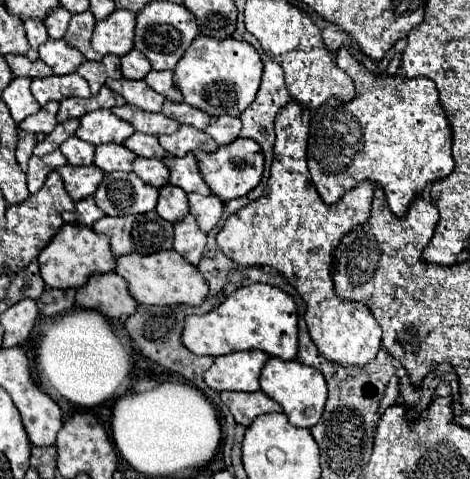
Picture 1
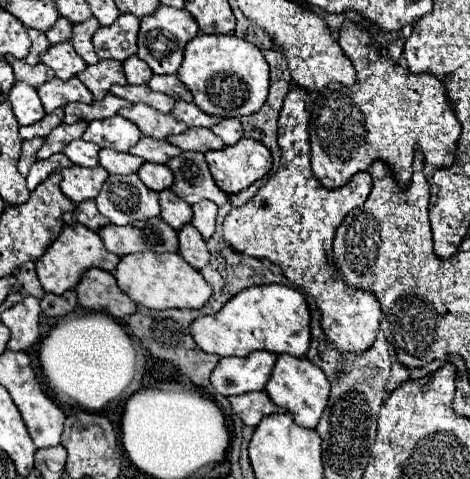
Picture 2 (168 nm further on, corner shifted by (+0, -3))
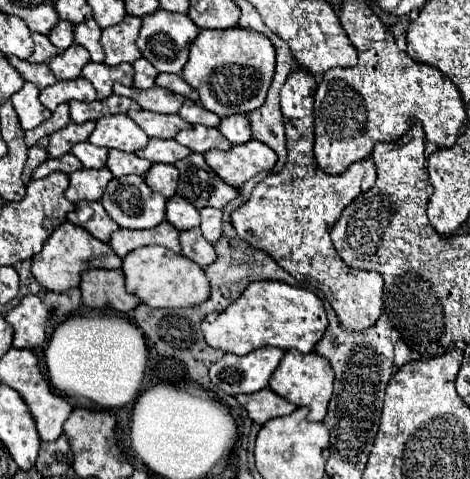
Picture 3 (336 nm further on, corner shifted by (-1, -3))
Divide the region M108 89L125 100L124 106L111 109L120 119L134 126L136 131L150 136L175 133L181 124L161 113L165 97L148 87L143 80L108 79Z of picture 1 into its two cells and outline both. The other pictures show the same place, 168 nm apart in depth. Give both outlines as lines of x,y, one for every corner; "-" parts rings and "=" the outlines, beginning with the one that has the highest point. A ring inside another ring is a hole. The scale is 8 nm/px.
108,79
105,86
121,95
125,104
136,106
142,111
161,112
166,101
164,96
148,87
143,80
=
124,104
111,109
120,119
134,126
136,131
150,136
175,133
181,124
161,112
142,111
136,106

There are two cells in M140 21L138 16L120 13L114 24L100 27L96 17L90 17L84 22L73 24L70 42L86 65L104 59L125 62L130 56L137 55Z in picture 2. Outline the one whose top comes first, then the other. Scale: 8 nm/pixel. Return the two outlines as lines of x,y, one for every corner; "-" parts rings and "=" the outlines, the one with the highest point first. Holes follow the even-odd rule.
133,14
118,16
114,24
98,28
92,43
99,60
114,59
125,62
137,55
137,34
141,18
=
90,17
79,24
73,24
73,36
70,42
78,56
86,62
86,65
93,65
99,61
92,43
93,35
98,28
101,27
96,21
96,17

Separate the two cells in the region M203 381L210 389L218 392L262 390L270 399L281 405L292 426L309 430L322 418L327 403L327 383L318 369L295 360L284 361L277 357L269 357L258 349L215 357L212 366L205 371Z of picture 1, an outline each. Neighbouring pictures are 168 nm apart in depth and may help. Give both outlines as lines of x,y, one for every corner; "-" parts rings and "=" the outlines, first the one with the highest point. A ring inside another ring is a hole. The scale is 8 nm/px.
258,349
238,351
214,358
212,366
205,371
203,381
214,391
255,392
260,390
259,378
269,356
=
269,357
261,369
259,386
265,395
281,405
292,426
310,430
322,418
328,388
325,377
315,367
308,367
295,360
284,361
277,357

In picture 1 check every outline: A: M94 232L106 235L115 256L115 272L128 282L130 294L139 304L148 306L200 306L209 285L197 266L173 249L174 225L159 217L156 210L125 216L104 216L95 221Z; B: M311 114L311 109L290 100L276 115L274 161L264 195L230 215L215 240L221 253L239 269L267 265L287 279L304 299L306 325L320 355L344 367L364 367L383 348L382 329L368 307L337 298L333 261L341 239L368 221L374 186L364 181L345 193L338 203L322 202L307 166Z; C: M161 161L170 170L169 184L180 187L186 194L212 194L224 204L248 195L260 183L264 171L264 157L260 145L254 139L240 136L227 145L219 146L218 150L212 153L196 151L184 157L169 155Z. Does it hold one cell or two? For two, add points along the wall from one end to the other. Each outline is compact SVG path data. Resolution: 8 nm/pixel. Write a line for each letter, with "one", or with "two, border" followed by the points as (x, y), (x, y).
A: two, border (172, 249), (162, 249), (150, 254), (132, 252), (115, 258)
B: one
C: two, border (195, 153), (194, 156), (199, 175), (211, 193)

